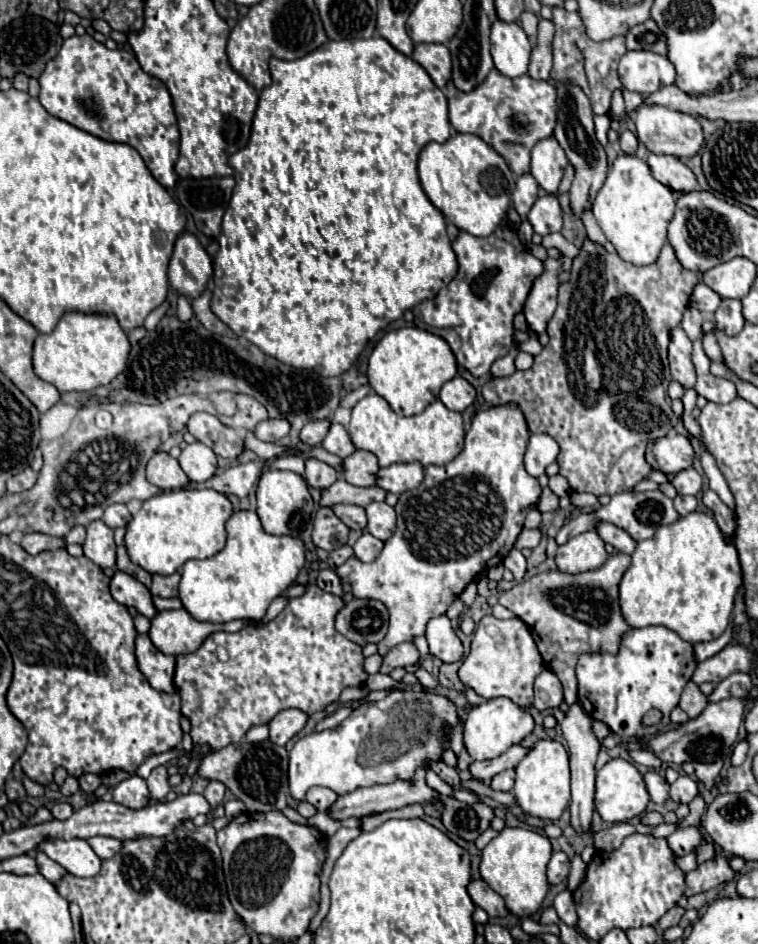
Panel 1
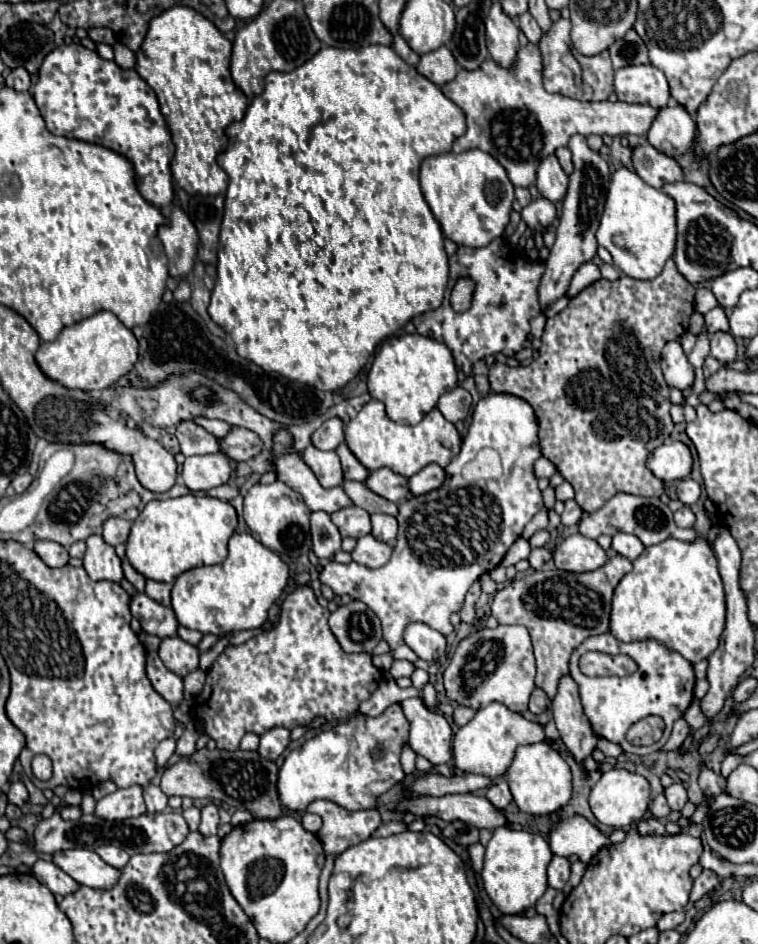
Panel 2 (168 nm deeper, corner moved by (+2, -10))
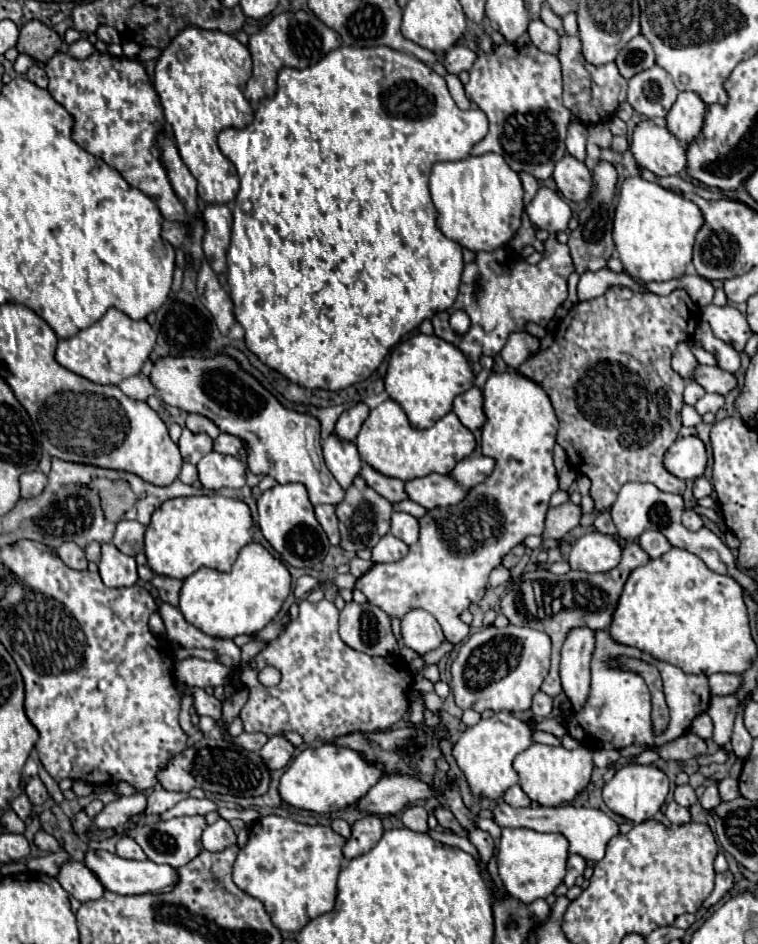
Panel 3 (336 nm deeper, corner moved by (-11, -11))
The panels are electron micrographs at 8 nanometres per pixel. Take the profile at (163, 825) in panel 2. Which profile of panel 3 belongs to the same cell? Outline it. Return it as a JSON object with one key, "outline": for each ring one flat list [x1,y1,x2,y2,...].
{"outline":[[193,815,193,817,175,817,175,819,167,819,167,821,155,821,155,823,137,823,129,829,123,829,121,833,125,837,131,837,139,843,139,847,145,851,147,859,151,859,153,863,167,863,171,867,183,867,187,865,193,857,199,855,199,851,203,849,201,845,201,833,207,827,205,817,201,815]]}

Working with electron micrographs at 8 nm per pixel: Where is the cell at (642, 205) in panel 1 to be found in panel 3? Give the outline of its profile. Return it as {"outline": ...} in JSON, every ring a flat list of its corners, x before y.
{"outline":[[641,175,625,179,613,219,613,241,623,271,635,281,669,281,683,277,691,263,695,233,701,225,703,215,699,213,699,207,679,193,663,189]]}

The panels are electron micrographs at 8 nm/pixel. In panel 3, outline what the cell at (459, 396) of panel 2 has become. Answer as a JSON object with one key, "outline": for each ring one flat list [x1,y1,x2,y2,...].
{"outline":[[471,387,469,391,461,393,459,397,455,397,453,413,459,417,459,421,467,429,471,429,471,431,479,429,485,423,485,415,483,415,483,393,477,387]]}

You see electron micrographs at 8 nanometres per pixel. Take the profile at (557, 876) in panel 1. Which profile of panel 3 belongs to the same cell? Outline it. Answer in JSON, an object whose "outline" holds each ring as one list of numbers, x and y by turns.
{"outline":[[571,855,569,861,567,861,567,875,565,875,565,885,567,887,573,887,577,877,581,877,585,871,585,859,579,857,579,855]]}

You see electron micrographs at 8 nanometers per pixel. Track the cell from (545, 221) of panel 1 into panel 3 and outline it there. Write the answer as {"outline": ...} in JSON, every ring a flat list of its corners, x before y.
{"outline":[[541,187,535,199,525,207,531,223,535,223,539,229,545,229,549,233,565,231,567,223,571,219,571,209,565,203,565,199,547,187]]}

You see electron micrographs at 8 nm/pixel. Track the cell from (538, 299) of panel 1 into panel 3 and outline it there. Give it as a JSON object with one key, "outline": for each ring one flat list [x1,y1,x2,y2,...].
{"outline":[[599,159,593,169,593,193,585,205,585,209,579,213,579,225,577,229,571,231,569,235,569,251,571,251,571,259,575,265,575,271,581,275,585,271,599,271,607,265,607,261,613,257,615,253,615,243,611,237,611,229,613,229,613,215,615,215,615,189,617,189,617,171,611,163]]}

